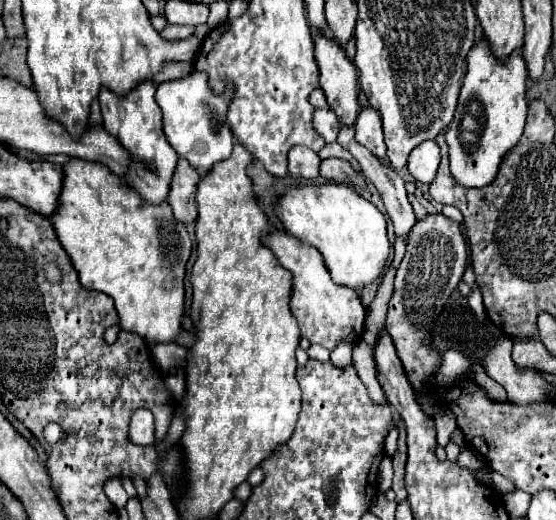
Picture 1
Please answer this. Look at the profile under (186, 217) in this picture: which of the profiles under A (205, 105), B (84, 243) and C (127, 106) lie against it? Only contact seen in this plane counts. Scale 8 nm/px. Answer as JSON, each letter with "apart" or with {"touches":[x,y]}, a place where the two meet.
{"A":{"touches":[189,163]},"B":{"touches":[173,215]},"C":{"touches":[171,179]}}

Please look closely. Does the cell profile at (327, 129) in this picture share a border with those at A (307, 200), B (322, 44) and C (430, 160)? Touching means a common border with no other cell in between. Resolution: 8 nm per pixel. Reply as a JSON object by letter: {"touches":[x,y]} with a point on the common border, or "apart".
{"A":"apart","B":{"touches":[336,114]},"C":"apart"}

